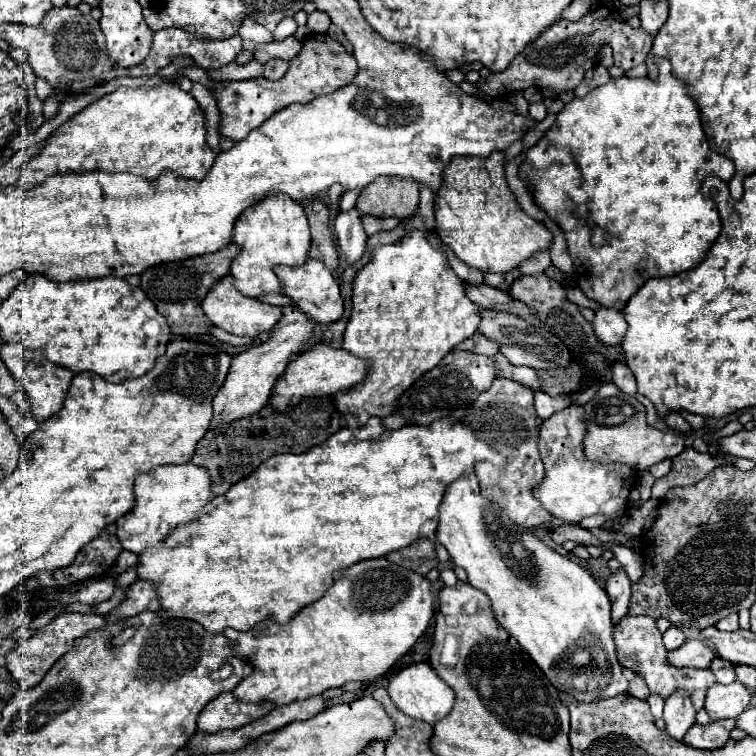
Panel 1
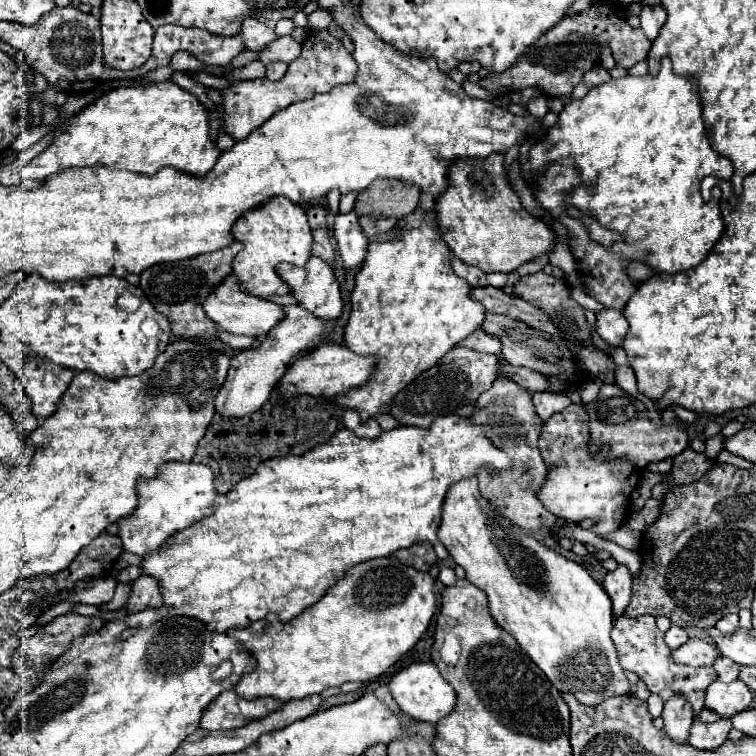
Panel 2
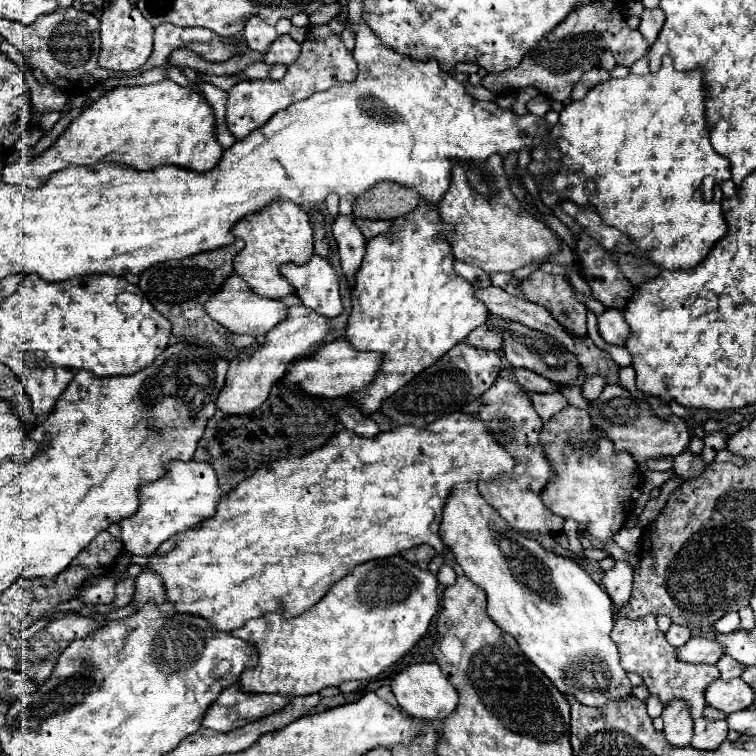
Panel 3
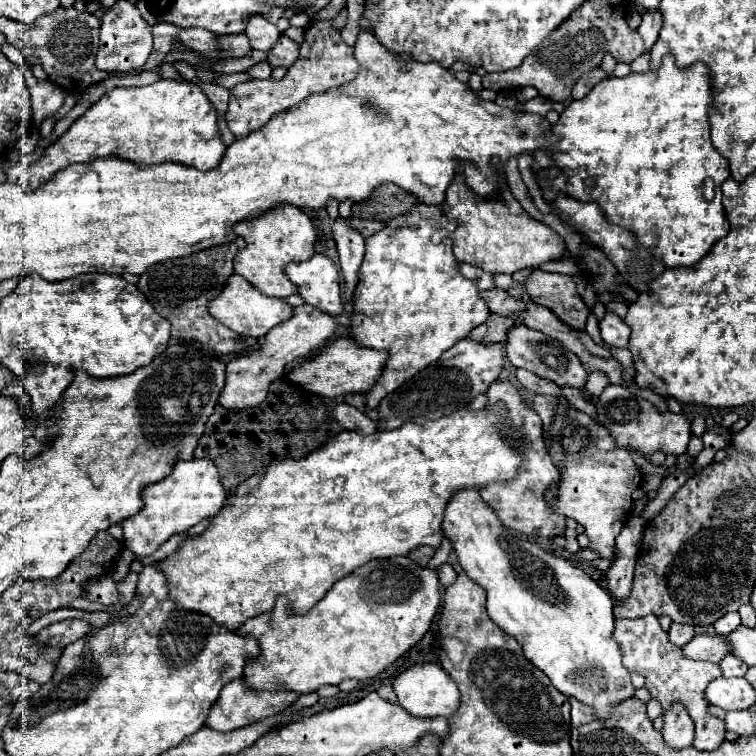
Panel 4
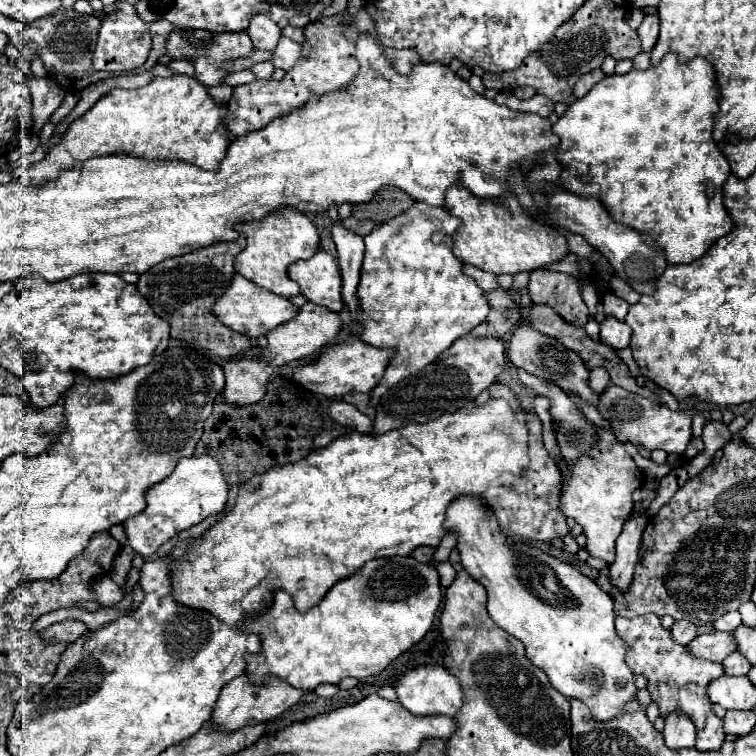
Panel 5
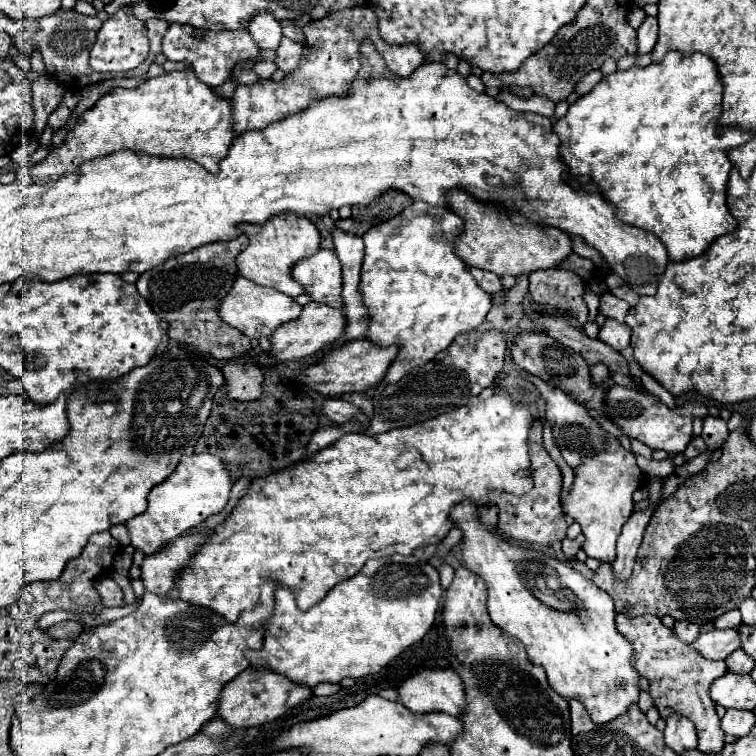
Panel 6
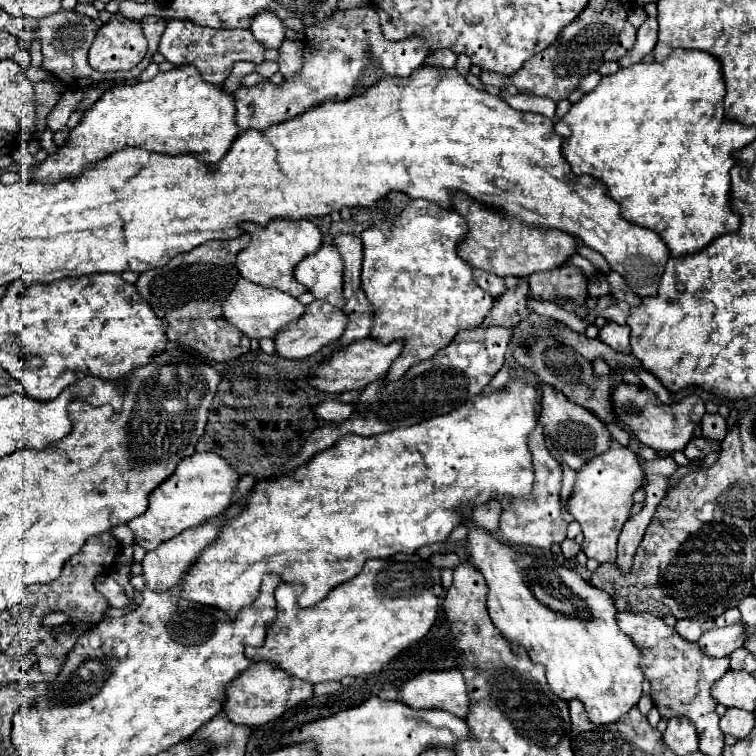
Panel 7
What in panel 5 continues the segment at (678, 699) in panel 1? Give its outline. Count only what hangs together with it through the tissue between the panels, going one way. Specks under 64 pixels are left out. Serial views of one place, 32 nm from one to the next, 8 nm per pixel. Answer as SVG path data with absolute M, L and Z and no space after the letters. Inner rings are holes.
M672 712L666 718L664 726L664 742L672 750L682 750L682 748L694 748L696 744L696 728L688 716L682 712Z

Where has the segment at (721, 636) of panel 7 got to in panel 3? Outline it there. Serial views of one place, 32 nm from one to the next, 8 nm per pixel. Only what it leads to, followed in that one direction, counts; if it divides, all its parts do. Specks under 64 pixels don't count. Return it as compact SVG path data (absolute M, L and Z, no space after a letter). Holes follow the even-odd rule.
M698 636L698 638L688 640L688 644L680 646L678 656L680 656L680 660L688 660L692 664L698 664L698 662L716 664L720 660L720 656L724 656L724 650L716 638Z

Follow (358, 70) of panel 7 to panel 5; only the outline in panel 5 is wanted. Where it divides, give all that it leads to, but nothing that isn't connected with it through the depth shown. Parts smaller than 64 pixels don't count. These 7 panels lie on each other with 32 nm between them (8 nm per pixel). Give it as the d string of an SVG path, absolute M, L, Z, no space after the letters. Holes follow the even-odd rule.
M366 8L358 10L356 14L344 12L344 14L336 14L330 18L320 18L316 22L310 22L308 26L304 26L304 44L302 44L302 56L296 64L296 68L292 68L290 72L286 72L286 76L276 82L276 80L254 80L250 84L244 86L236 86L234 94L228 102L228 124L232 124L232 134L236 136L244 136L246 132L252 130L260 130L264 128L268 122L280 118L282 114L290 114L298 108L302 108L312 96L324 96L330 92L340 92L346 90L346 86L356 78L358 74L358 60L356 60L356 42L348 40L344 34L346 26L356 26L358 34L368 34L372 38L378 40L376 34L376 22L372 18L370 12L366 12ZM382 46L382 48L384 48L384 54L388 56L388 62L392 64L392 68L396 72L404 74L404 76L410 74L416 64L420 64L420 56L418 56L418 52L414 48L402 48L402 50L386 48L386 46Z

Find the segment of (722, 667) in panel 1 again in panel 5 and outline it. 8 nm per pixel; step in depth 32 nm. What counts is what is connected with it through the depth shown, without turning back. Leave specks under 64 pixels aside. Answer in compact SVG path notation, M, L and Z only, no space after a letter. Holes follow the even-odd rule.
M732 652L722 664L724 664L724 674L728 674L728 676L748 674L748 670L752 668L752 664L740 652Z

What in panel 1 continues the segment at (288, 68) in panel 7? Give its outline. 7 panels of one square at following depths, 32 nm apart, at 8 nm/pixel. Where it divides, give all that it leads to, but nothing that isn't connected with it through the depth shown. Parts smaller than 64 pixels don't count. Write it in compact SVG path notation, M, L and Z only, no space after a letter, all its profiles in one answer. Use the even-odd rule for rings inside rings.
M288 36L288 38L280 40L280 42L272 42L272 44L264 44L264 48L256 48L254 56L262 64L266 64L272 58L280 58L280 60L290 62L292 58L298 56L300 48L302 48L302 44L294 36Z

